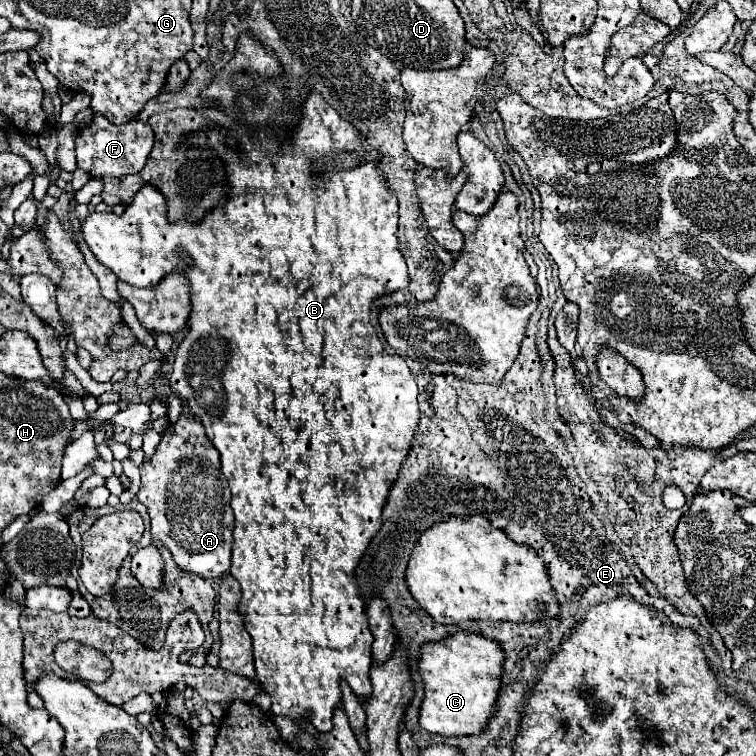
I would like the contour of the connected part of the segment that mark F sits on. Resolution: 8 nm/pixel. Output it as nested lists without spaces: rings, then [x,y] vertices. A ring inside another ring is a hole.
[[[93,114],[93,120],[79,128],[77,132],[77,166],[85,172],[89,172],[93,178],[105,178],[105,176],[127,176],[127,174],[137,174],[153,148],[153,130],[147,122],[133,120],[125,126],[113,126],[107,122],[103,114]]]

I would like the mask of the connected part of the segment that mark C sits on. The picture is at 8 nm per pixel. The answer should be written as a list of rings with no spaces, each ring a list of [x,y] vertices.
[[[465,630],[441,642],[421,646],[419,668],[425,682],[425,700],[419,710],[419,726],[425,728],[427,732],[441,734],[441,736],[469,736],[485,730],[485,726],[497,712],[497,696],[499,696],[497,690],[501,688],[503,662],[505,662],[505,652],[501,646],[497,646],[495,640],[487,640],[479,634],[465,632]]]

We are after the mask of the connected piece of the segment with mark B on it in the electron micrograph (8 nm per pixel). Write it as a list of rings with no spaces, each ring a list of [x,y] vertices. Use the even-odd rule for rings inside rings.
[[[311,94],[303,106],[303,118],[293,134],[291,140],[279,144],[271,134],[265,132],[245,132],[245,144],[239,144],[239,150],[225,148],[221,144],[223,136],[235,136],[239,142],[243,140],[241,132],[231,132],[223,128],[223,132],[199,132],[189,136],[187,146],[201,146],[219,150],[219,156],[229,166],[229,182],[233,182],[233,198],[213,210],[205,222],[197,226],[189,226],[189,222],[169,224],[165,214],[165,198],[161,198],[159,190],[153,186],[143,186],[133,204],[125,210],[123,216],[115,216],[113,212],[103,214],[89,214],[83,224],[83,240],[95,258],[105,264],[119,280],[129,282],[131,286],[149,288],[155,286],[165,274],[181,272],[191,282],[191,302],[193,310],[189,316],[189,330],[185,340],[179,344],[175,352],[173,374],[169,378],[171,388],[177,396],[181,396],[189,410],[201,420],[207,430],[209,440],[221,452],[221,472],[229,480],[231,490],[231,508],[235,512],[235,528],[233,528],[233,556],[231,556],[231,576],[241,584],[241,604],[239,612],[245,618],[245,628],[253,638],[253,652],[255,652],[255,670],[257,680],[263,684],[267,694],[273,700],[273,714],[277,716],[299,716],[301,720],[309,720],[317,732],[329,732],[333,728],[333,712],[341,706],[341,682],[347,682],[355,696],[367,700],[371,696],[371,644],[373,634],[369,630],[369,620],[365,614],[365,602],[361,598],[361,590],[357,586],[355,568],[361,562],[367,546],[371,544],[373,536],[379,532],[383,518],[381,512],[387,504],[389,490],[397,482],[397,474],[403,466],[403,460],[411,452],[411,442],[419,426],[419,406],[417,406],[417,384],[413,380],[411,370],[407,368],[405,360],[393,358],[381,344],[377,330],[369,324],[371,322],[371,302],[385,294],[403,290],[409,286],[407,266],[401,258],[397,248],[397,200],[389,186],[385,186],[385,178],[377,172],[373,162],[367,162],[355,170],[329,170],[321,178],[313,176],[309,166],[313,160],[331,160],[335,154],[345,150],[355,150],[363,142],[359,132],[345,122],[319,94]]]

